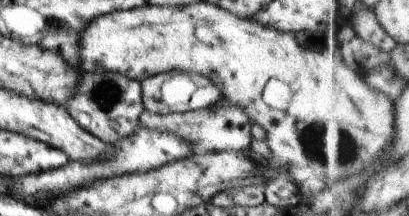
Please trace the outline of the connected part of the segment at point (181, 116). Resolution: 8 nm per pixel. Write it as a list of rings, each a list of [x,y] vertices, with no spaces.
[[[224,99],[215,106],[186,113],[158,115],[144,108],[140,114],[140,126],[150,131],[174,133],[192,145],[193,153],[200,153],[200,155],[230,150],[247,151],[252,142],[250,118],[242,107]]]

